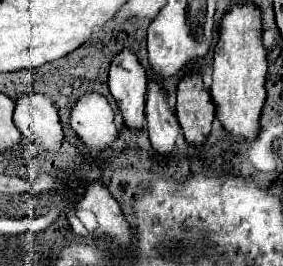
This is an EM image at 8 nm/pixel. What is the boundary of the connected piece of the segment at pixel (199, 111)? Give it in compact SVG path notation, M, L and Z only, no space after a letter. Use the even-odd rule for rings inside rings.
M198 72L186 74L178 82L176 116L188 142L202 144L206 140L216 116L216 106Z

